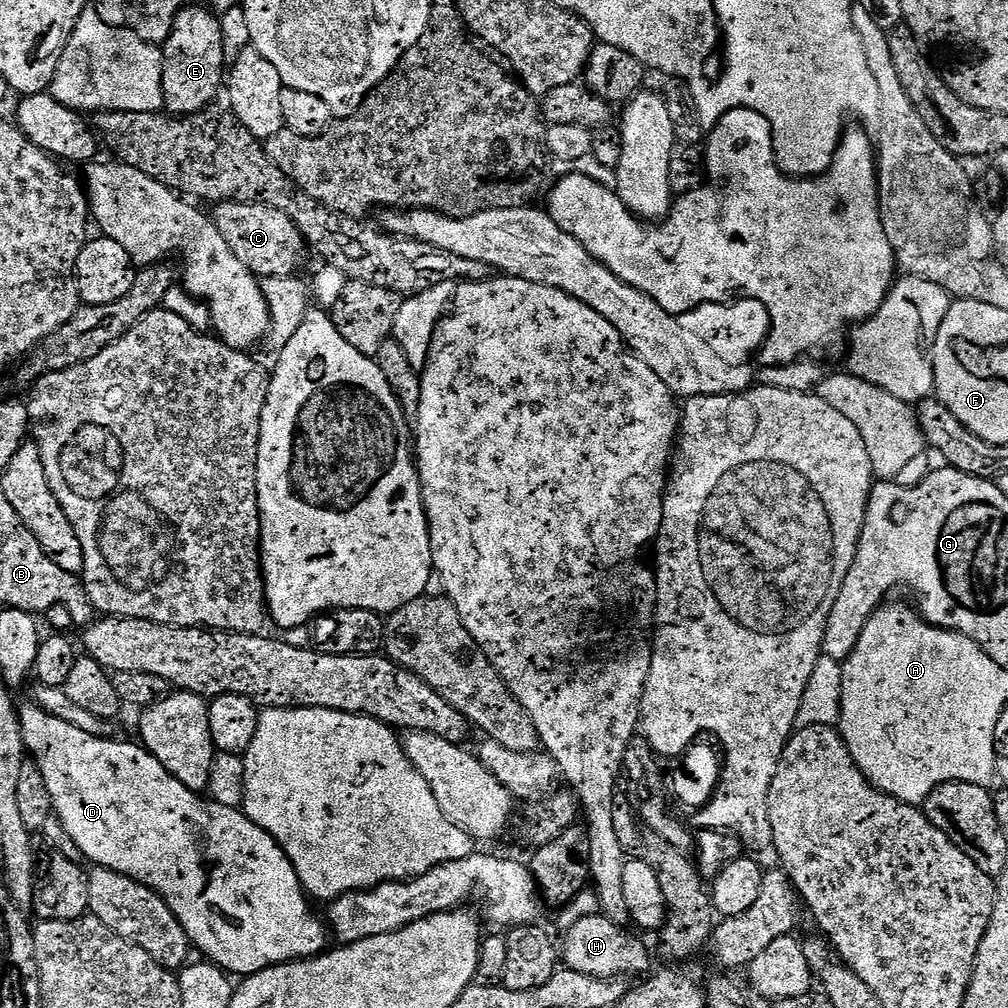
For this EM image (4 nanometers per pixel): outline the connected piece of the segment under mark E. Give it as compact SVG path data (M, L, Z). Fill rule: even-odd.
M189 6L172 20L172 29L162 45L162 90L164 108L169 113L188 116L191 112L200 112L215 101L212 99L219 88L221 91L226 76L226 60L224 64L224 32L216 19L217 13L207 7Z

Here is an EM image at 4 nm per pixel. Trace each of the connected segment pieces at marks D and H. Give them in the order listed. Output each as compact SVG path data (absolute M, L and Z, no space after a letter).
M28 702L25 708L21 707L18 712L20 718L20 733L24 739L24 747L27 755L34 761L37 770L46 778L46 790L50 790L52 799L52 811L55 819L60 819L66 835L72 839L72 844L88 860L93 860L93 865L101 868L109 868L118 874L137 880L142 886L146 886L152 892L156 892L166 902L166 906L178 918L182 930L188 935L191 947L200 952L205 952L207 959L217 968L223 968L225 972L236 978L252 976L267 968L273 968L275 964L287 964L289 960L306 960L310 954L319 953L329 947L329 933L325 925L312 920L308 913L309 897L300 885L298 874L290 862L290 858L284 855L282 846L262 826L258 826L245 816L240 808L227 808L217 804L211 798L201 798L197 793L191 792L182 782L178 782L148 753L148 749L139 743L119 744L119 739L91 736L75 726L62 722L62 718L54 718L54 714L46 714L46 710L37 708L35 703Z
M598 912L578 920L563 933L564 944L562 940L560 954L565 967L576 973L607 980L624 978L630 974L645 975L650 970L650 954L640 939L626 931L628 930Z

